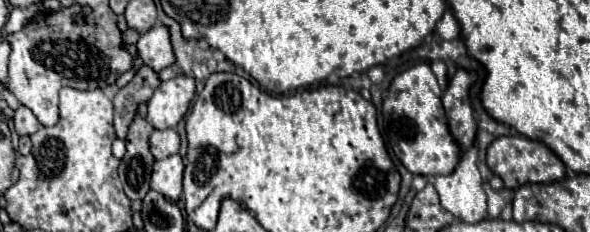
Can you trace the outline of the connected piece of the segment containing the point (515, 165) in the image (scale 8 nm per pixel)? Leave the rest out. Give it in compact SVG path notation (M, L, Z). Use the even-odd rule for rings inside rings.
M521 135L497 137L487 147L487 165L495 175L503 179L505 187L511 191L527 183L551 183L551 181L561 181L565 177L565 165L559 157L555 157L541 141L531 141Z

